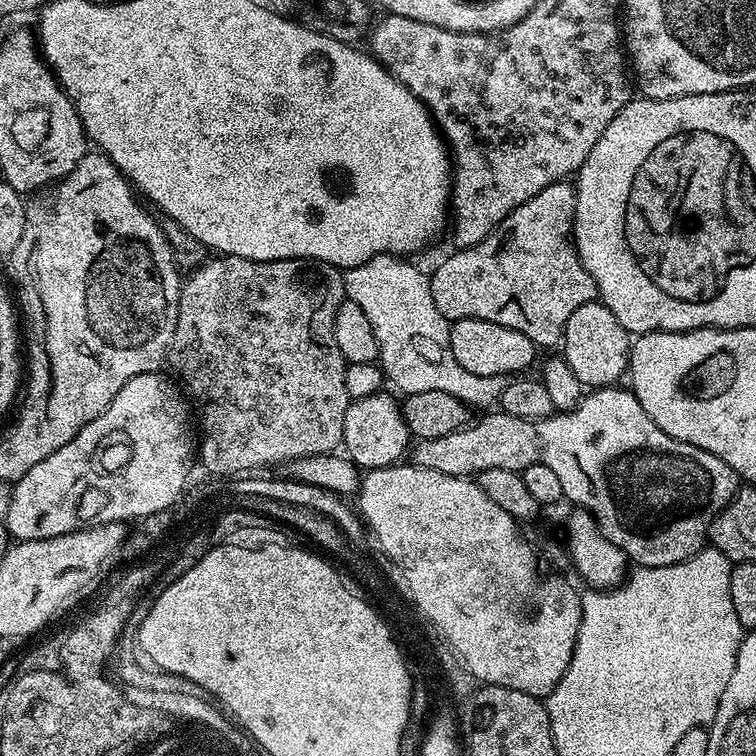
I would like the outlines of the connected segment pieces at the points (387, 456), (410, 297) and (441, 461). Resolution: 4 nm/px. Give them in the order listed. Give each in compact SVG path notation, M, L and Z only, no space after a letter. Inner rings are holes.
M381 390L361 400L353 400L346 410L342 448L348 459L361 470L388 468L397 463L403 457L400 455L404 451L405 455L410 448L408 427L401 405L395 400L395 395L387 396L386 393Z
M375 256L362 262L362 266L354 266L344 272L345 297L358 302L366 318L370 318L370 326L374 326L374 338L378 338L380 347L378 363L384 370L387 383L393 384L397 388L395 391L400 394L422 394L422 390L442 390L454 394L454 398L468 405L469 409L491 409L499 401L502 390L506 390L509 377L479 376L458 366L454 350L450 350L450 321L440 313L438 306L434 306L429 273L408 263L412 262L398 256Z
M605 386L592 391L581 399L577 408L571 408L567 414L553 414L542 418L541 420L527 420L526 418L514 418L507 416L505 412L499 410L491 414L484 414L480 421L473 423L467 428L459 428L457 432L446 434L442 438L430 438L421 440L411 449L411 459L420 468L429 468L438 470L442 474L451 476L463 476L465 478L475 477L482 470L510 470L511 472L523 472L526 466L541 464L550 470L562 481L562 490L564 491L564 500L577 509L584 509L597 522L597 526L614 546L621 549L633 565L642 568L653 568L654 566L674 566L694 554L698 554L709 543L710 533L712 531L712 522L716 515L735 498L738 491L738 477L735 470L726 466L722 458L714 458L714 454L706 454L706 450L698 450L698 446L690 446L686 442L678 442L678 438L670 438L652 419L646 410L642 410L642 402L627 387Z

